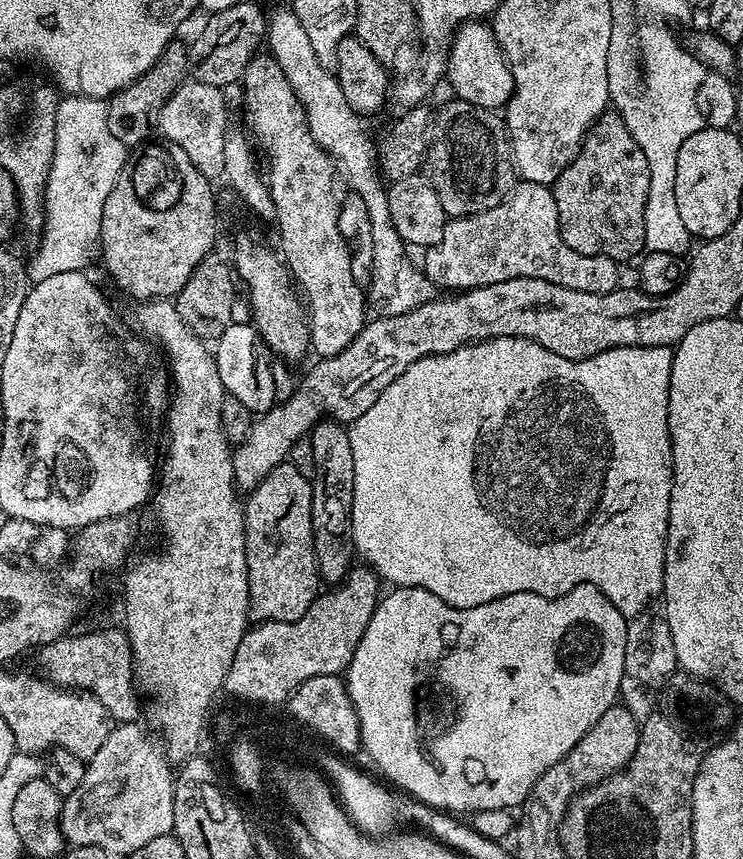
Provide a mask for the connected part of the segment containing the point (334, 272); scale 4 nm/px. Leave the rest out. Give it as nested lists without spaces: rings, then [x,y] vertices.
[[[271,55],[252,57],[243,74],[243,84],[244,124],[249,129],[244,128],[253,141],[260,140],[259,151],[262,156],[264,151],[268,159],[266,181],[277,211],[275,223],[280,224],[279,251],[306,301],[311,351],[317,352],[315,355],[320,358],[337,356],[364,328],[366,292],[356,281],[352,252],[340,233],[340,216],[336,213],[336,196],[332,193],[334,165],[322,146],[314,142],[304,107]]]

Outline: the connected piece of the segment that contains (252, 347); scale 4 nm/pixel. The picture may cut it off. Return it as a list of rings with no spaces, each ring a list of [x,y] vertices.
[[[233,322],[230,326],[226,326],[226,330],[222,330],[222,334],[214,342],[214,355],[218,366],[218,378],[222,378],[222,386],[227,395],[238,398],[238,402],[242,402],[242,406],[246,406],[254,414],[269,412],[274,407],[277,401],[274,374],[272,373],[273,365],[270,361],[268,362],[268,359],[270,359],[268,345],[261,340],[259,332],[251,323]]]

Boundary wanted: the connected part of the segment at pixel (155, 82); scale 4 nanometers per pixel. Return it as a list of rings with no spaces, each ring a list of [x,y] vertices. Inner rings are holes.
[[[173,40],[167,49],[159,56],[158,62],[139,76],[134,83],[130,83],[124,89],[120,89],[109,97],[107,122],[114,138],[127,148],[136,148],[147,143],[159,129],[161,112],[164,104],[183,85],[190,74],[189,47],[179,40]]]

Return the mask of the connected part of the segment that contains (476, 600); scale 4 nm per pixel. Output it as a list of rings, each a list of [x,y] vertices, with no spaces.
[[[499,336],[493,340],[480,340],[476,344],[467,344],[453,352],[441,356],[427,356],[414,362],[397,380],[390,382],[386,390],[362,414],[362,418],[353,420],[348,428],[350,450],[354,450],[354,506],[352,507],[352,546],[357,557],[360,556],[365,565],[371,568],[381,581],[392,583],[396,588],[421,588],[430,590],[442,602],[455,608],[473,608],[486,602],[494,602],[506,594],[533,592],[539,596],[561,596],[579,584],[593,584],[618,606],[625,618],[639,616],[649,607],[652,599],[661,595],[664,586],[664,559],[666,558],[666,538],[668,537],[668,519],[670,518],[670,490],[672,489],[672,439],[668,433],[668,395],[670,394],[670,370],[672,369],[671,347],[646,346],[645,348],[611,348],[585,360],[562,358],[550,350],[546,350],[537,340],[527,340],[524,336]]]

